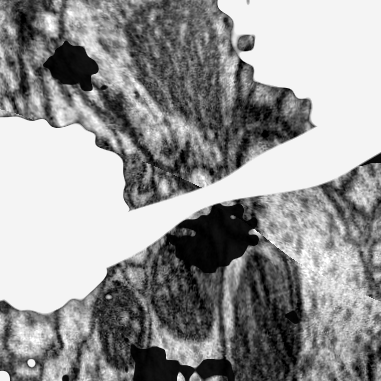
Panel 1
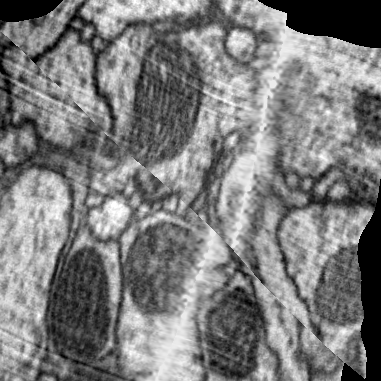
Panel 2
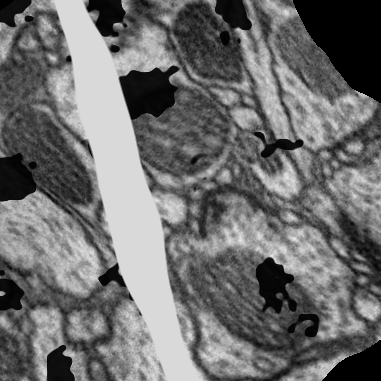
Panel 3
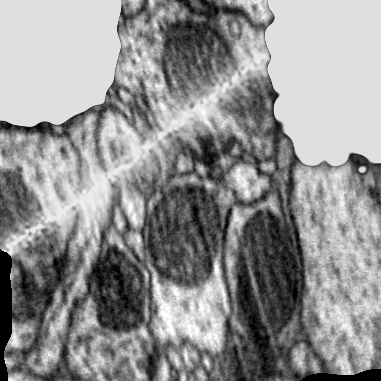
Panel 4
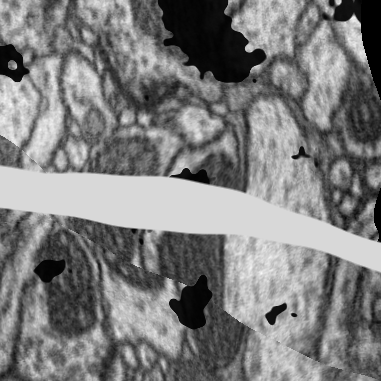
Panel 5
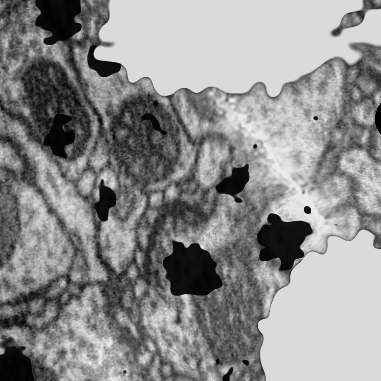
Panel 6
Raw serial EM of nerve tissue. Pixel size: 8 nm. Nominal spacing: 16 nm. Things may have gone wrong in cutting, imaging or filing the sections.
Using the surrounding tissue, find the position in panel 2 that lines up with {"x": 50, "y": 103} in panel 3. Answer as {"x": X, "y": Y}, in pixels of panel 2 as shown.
{"x": 115, "y": 347}

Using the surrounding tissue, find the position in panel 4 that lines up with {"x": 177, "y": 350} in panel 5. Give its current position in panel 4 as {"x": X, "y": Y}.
{"x": 222, "y": 342}

